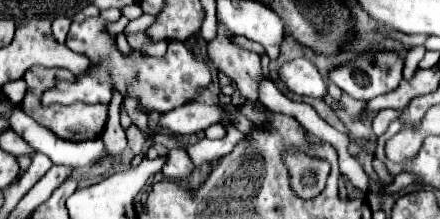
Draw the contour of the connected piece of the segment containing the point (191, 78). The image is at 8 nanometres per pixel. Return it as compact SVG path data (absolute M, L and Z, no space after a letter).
M89 18L85 22L73 22L71 30L67 34L65 44L85 54L89 60L93 60L97 66L93 66L91 72L79 74L75 82L57 82L53 88L49 88L43 94L43 104L59 102L59 104L71 104L75 100L83 100L89 104L109 104L111 90L119 90L123 96L137 98L141 106L145 106L149 112L169 112L177 106L183 106L185 102L191 102L197 98L197 88L207 86L211 82L211 70L203 58L199 58L193 48L187 42L173 40L167 48L167 54L163 58L153 58L147 54L139 54L139 50L131 50L131 56L123 56L117 50L115 38L109 36L105 30L103 18Z

